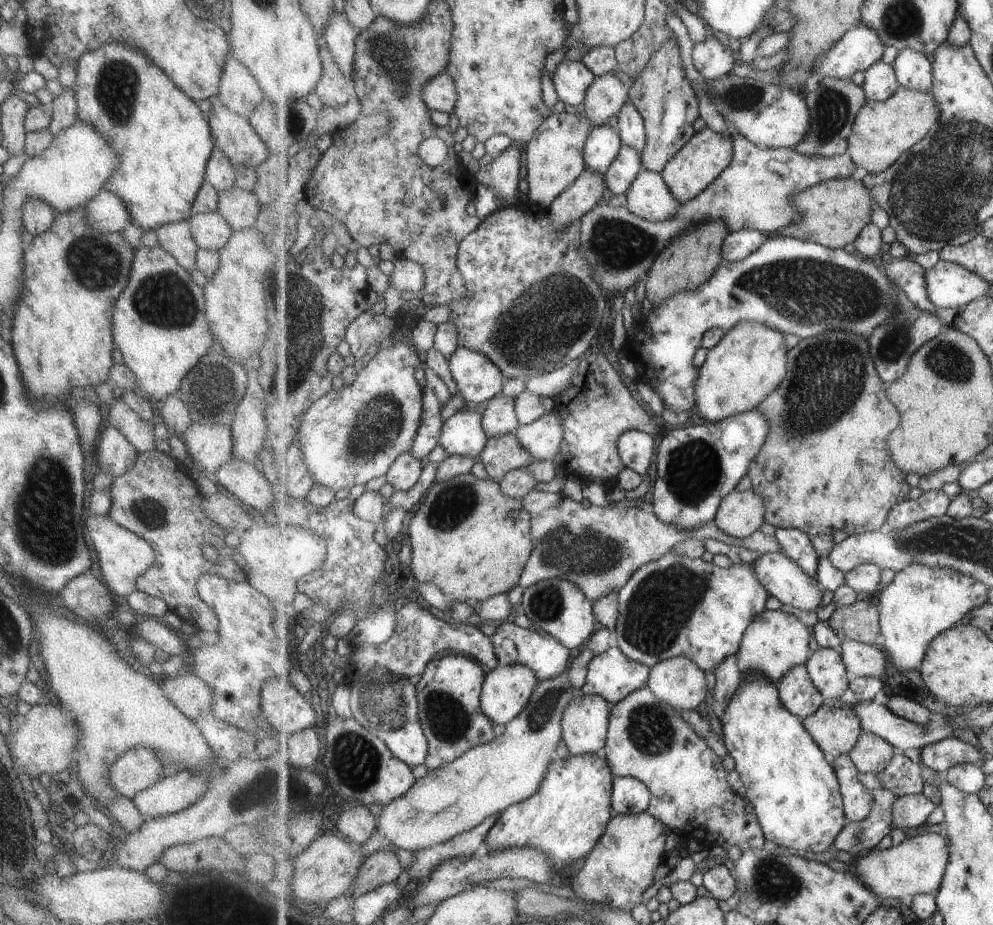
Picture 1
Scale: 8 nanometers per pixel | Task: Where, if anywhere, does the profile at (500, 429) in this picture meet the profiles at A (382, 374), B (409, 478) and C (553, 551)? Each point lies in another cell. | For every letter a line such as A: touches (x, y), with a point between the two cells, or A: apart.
A: apart
B: apart
C: apart

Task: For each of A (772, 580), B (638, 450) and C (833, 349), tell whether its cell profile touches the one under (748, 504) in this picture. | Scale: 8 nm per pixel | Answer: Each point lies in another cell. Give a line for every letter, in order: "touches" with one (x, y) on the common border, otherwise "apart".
A: apart
B: apart
C: touches (764, 499)

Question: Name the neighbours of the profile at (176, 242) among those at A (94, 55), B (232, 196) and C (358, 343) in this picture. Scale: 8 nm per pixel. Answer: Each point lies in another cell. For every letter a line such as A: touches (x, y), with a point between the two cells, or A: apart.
A: touches (168, 222)
B: apart
C: apart

